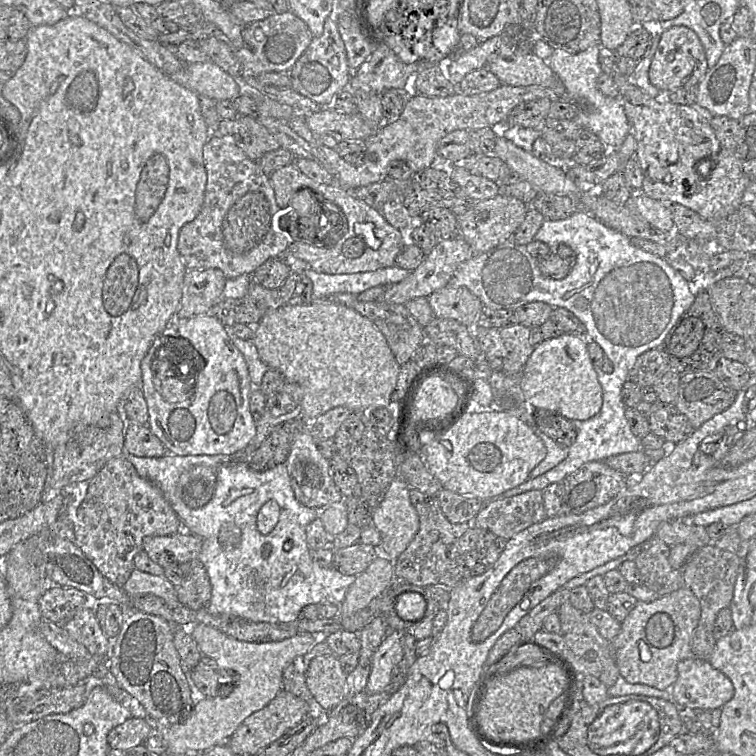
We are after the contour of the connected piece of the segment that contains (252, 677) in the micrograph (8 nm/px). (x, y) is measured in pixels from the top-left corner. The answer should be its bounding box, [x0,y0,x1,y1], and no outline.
[105,624,328,754]

